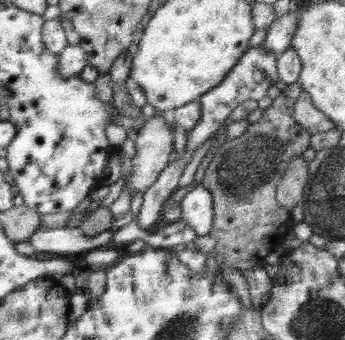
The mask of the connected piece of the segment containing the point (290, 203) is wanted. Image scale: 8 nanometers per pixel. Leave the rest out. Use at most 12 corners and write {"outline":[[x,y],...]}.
{"outline":[[302,157],[279,185],[279,203],[293,209],[305,197],[309,165]]}

